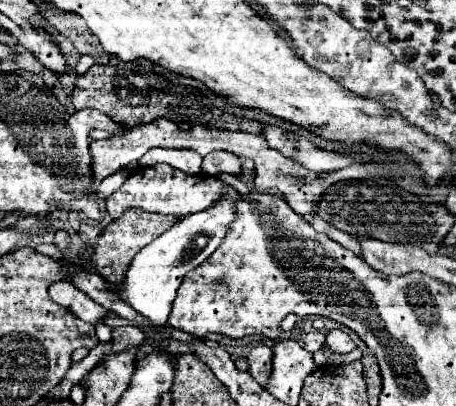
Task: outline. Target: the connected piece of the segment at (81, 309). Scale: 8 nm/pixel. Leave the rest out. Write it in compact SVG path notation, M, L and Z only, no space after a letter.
M67 281L53 283L53 287L49 287L49 295L55 303L59 303L61 307L67 307L87 323L101 323L107 317L107 309L95 303L83 291L79 291L73 283L67 283Z

